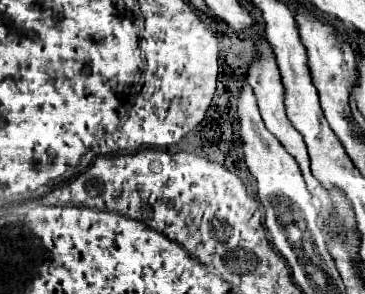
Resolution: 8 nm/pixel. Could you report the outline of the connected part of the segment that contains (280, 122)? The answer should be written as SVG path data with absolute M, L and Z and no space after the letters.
M252 37L252 43L254 43L254 49L256 49L256 57L250 61L248 65L248 83L252 85L254 93L256 93L256 99L258 99L258 107L260 107L260 113L262 113L262 119L264 119L264 125L268 127L268 131L272 131L272 135L284 145L284 149L296 159L296 163L300 165L300 171L302 171L302 177L306 181L306 187L308 191L312 193L312 197L316 201L320 201L320 211L318 211L318 223L320 227L324 225L326 217L330 215L332 211L332 205L328 205L328 193L326 189L320 185L320 181L312 175L310 171L310 157L308 157L308 151L306 151L306 143L302 139L302 135L294 129L294 125L288 121L286 113L284 113L284 87L280 85L280 71L276 69L276 61L274 61L274 53L270 49L270 45L266 43L264 37Z

